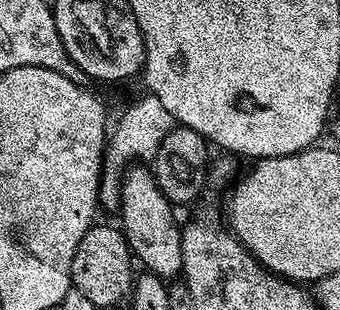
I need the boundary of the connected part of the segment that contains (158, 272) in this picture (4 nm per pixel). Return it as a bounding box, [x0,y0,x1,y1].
[120,163,182,279]

